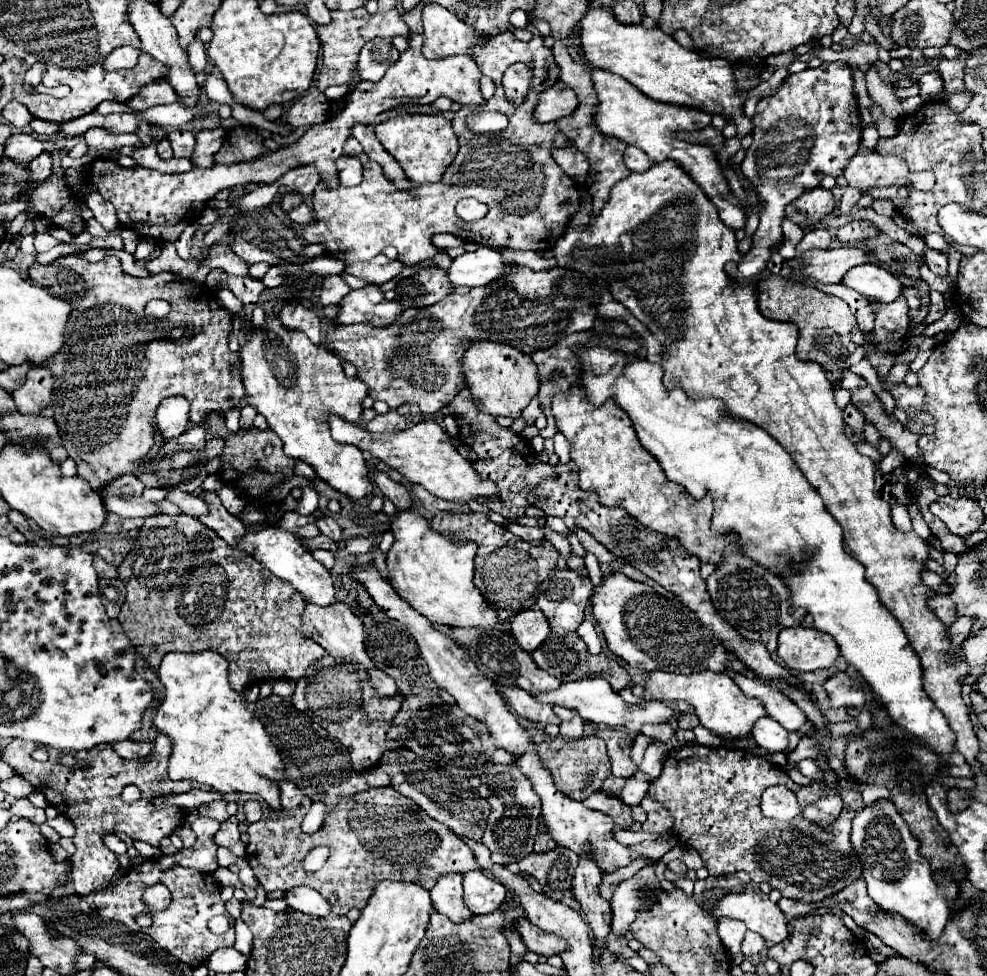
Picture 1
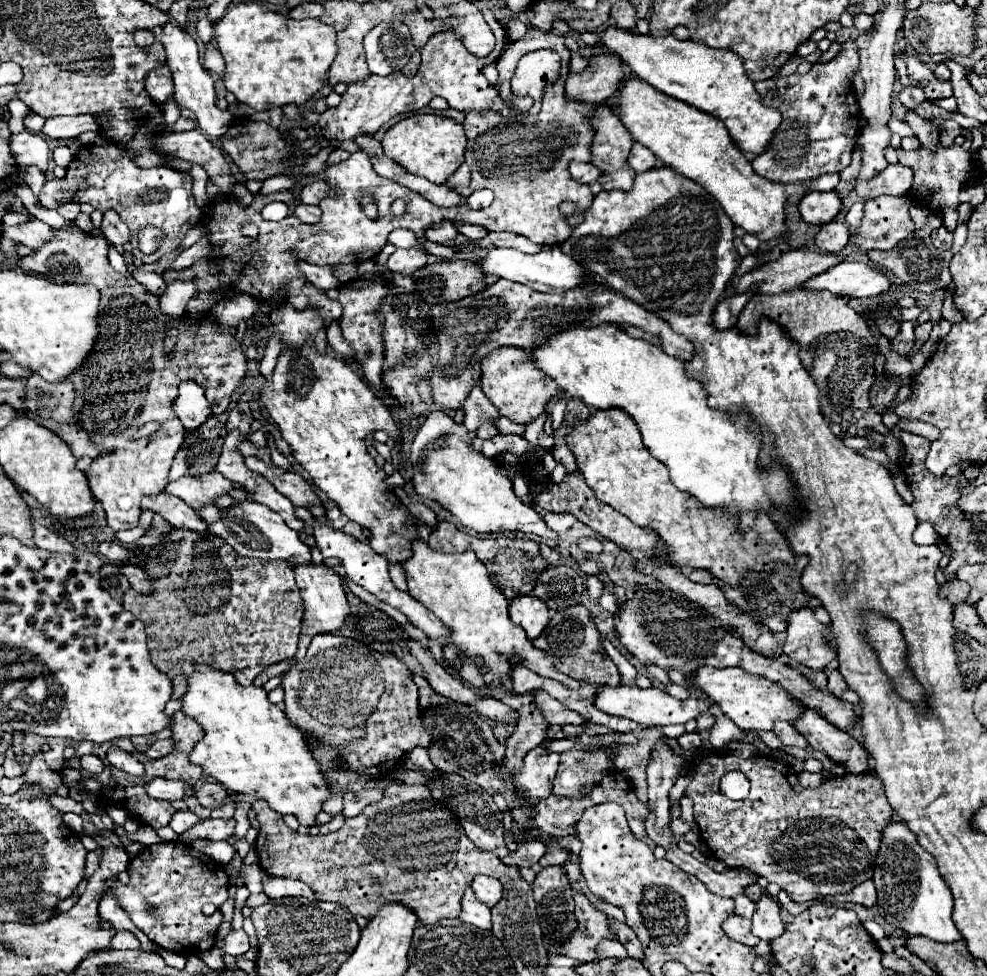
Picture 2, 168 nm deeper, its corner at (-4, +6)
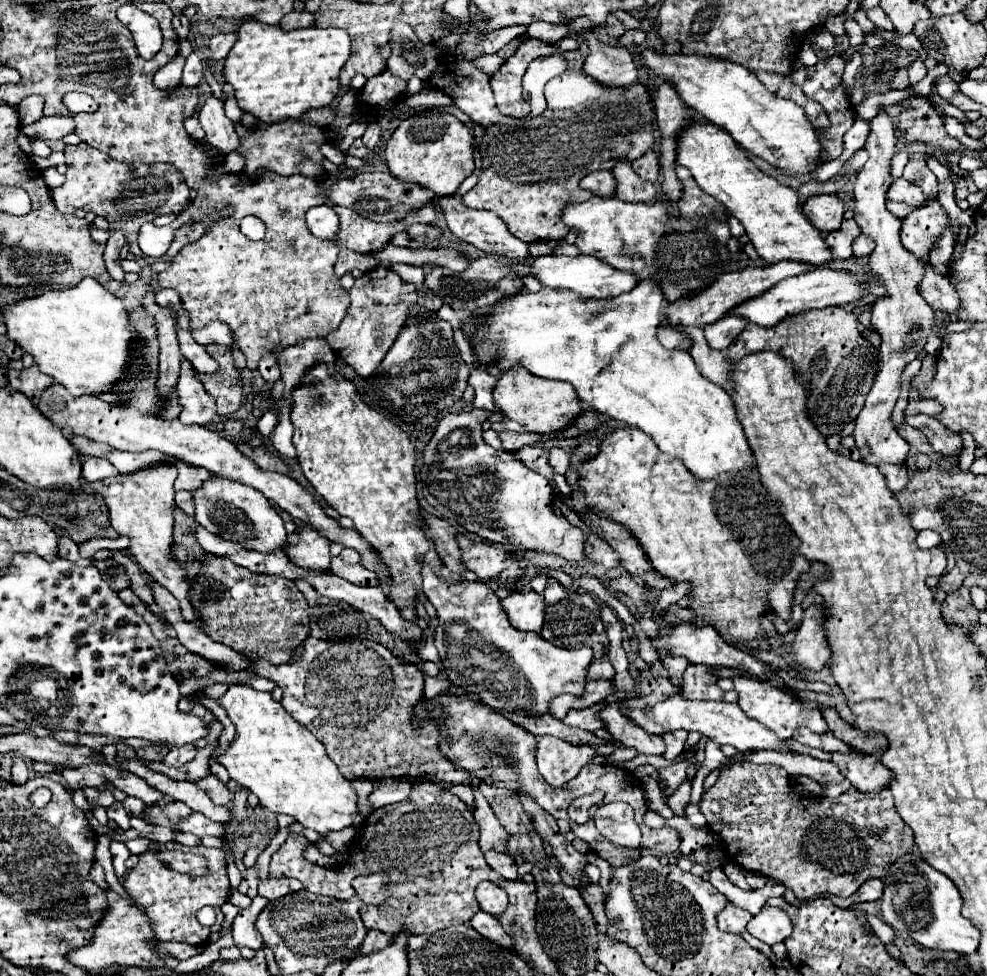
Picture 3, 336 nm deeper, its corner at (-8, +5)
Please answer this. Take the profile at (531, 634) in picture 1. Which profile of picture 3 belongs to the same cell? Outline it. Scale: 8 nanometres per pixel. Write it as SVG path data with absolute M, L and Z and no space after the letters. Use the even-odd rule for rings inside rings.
M517 590L511 592L507 598L501 600L509 622L517 630L527 632L541 632L543 620L545 620L545 600L541 594L533 590Z

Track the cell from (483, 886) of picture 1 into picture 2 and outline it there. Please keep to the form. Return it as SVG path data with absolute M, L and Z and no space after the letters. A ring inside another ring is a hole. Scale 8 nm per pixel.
M477 875L471 883L477 899L481 903L485 903L487 907L495 907L501 901L501 893L503 893L503 885L487 875Z

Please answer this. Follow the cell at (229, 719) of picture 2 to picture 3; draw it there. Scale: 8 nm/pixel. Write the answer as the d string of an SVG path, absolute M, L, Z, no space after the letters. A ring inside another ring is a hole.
M233 684L229 690L217 700L227 716L231 718L237 734L233 742L227 746L225 754L217 756L217 762L223 764L229 772L229 778L239 786L247 788L259 798L259 804L265 806L273 814L289 814L305 828L311 828L325 836L329 830L341 830L353 824L353 814L357 812L357 796L351 790L349 780L345 780L331 758L325 754L323 744L295 718L291 718L281 702L277 702L269 692L257 692L245 684Z

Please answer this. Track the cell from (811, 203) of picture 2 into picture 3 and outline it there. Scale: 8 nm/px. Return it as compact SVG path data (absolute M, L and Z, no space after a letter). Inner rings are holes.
M835 194L811 196L803 204L803 214L821 232L833 232L833 230L837 230L841 226L843 212L845 212L843 202Z

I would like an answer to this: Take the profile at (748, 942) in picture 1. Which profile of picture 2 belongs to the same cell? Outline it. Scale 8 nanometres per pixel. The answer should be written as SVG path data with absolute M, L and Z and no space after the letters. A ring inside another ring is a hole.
M731 915L723 925L723 931L729 939L733 941L739 941L743 945L757 945L759 939L755 935L751 935L751 919L745 919L745 917L739 917L739 915Z

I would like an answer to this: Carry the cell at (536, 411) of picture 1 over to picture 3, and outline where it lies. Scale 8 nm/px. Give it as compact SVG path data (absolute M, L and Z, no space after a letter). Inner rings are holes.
M549 448L549 464L555 468L555 472L565 474L569 464L569 454L563 448Z

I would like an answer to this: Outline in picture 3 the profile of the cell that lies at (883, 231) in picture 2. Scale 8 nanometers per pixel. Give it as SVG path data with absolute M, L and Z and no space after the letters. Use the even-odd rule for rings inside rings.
M937 200L927 202L901 220L901 242L917 258L927 256L943 226L945 210L937 204Z

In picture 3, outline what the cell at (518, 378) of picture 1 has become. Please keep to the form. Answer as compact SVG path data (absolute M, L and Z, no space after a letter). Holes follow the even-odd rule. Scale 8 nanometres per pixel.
M513 366L505 370L503 376L499 376L493 388L493 400L495 400L495 406L509 420L519 422L527 432L539 432L539 434L551 434L565 428L581 412L579 398L571 384L537 378L521 366Z

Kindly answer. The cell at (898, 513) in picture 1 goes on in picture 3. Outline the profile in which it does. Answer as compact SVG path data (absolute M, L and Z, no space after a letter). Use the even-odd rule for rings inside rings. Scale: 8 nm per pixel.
M881 464L881 466L879 466L879 470L881 470L881 474L885 476L885 480L887 480L887 486L889 486L889 490L891 490L891 492L901 492L901 490L905 490L905 486L907 486L907 480L909 480L905 466Z

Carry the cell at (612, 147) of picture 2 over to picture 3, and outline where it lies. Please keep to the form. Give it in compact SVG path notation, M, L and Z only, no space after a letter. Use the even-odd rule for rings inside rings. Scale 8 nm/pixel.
M617 160L611 172L617 178L617 190L615 190L617 198L625 202L653 202L653 198L657 198L655 184L641 180L633 172L629 160Z

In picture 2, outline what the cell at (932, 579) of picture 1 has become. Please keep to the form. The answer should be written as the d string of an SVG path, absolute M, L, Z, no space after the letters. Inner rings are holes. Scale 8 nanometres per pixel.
M953 579L953 581L945 583L945 585L939 589L939 597L941 597L941 599L947 599L951 605L965 603L967 595L969 595L969 583L959 581L959 579Z

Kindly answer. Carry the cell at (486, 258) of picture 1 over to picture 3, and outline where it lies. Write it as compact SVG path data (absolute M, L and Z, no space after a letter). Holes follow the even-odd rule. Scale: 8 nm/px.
M547 254L547 256L539 256L539 258L529 258L527 266L531 268L531 276L537 278L541 282L541 286L545 288L563 288L563 290L571 290L583 298L609 298L609 296L619 296L623 292L629 292L637 280L633 280L631 272L621 272L615 268L609 268L609 264L593 258L593 256L555 256L555 254Z

